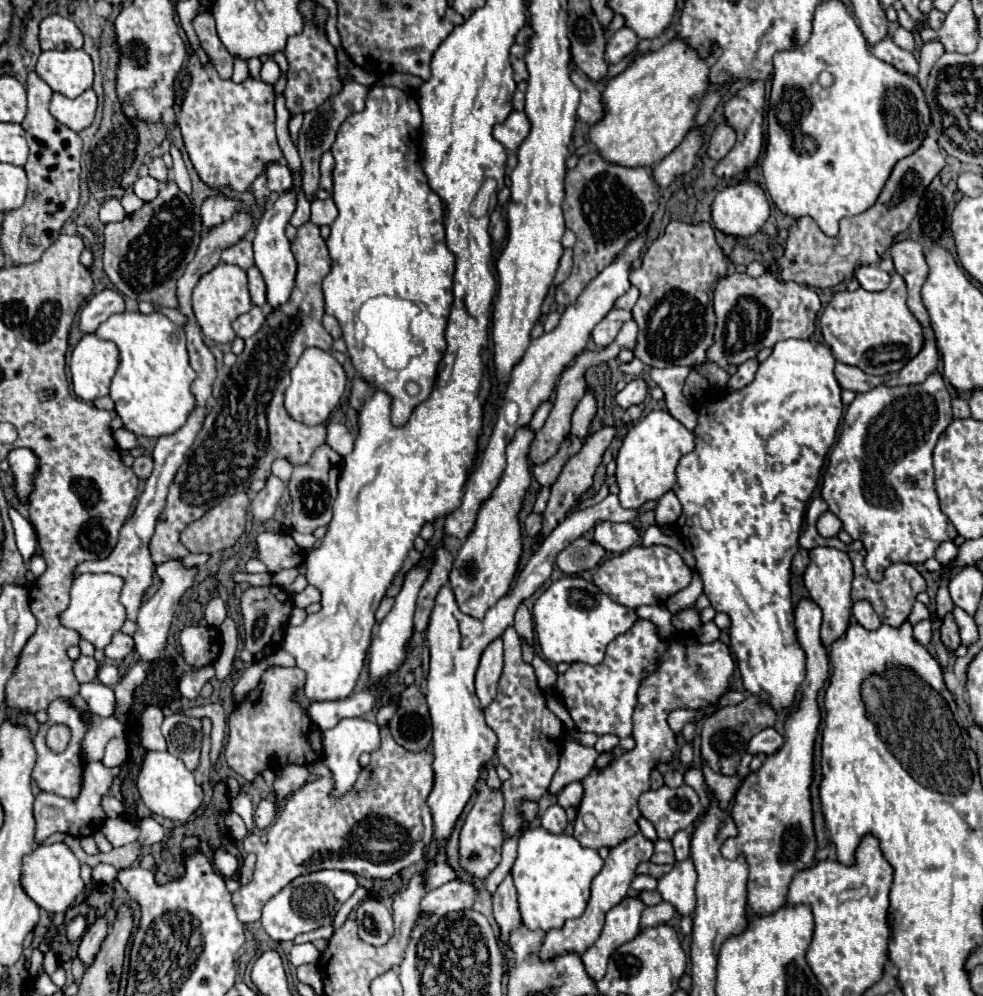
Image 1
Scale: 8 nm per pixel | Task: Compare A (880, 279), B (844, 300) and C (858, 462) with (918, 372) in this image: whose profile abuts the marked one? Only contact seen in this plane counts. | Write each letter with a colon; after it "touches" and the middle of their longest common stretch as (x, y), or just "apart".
A: apart
B: touches (906, 363)
C: touches (907, 384)

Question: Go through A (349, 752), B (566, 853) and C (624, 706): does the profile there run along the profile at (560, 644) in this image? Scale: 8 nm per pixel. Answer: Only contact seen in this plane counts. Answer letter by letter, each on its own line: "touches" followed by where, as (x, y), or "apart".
A: apart
B: apart
C: touches (605, 649)

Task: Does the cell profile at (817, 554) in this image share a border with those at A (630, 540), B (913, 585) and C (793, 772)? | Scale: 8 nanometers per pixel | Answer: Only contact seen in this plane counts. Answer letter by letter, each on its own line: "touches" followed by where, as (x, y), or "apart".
A: apart
B: touches (853, 577)
C: touches (821, 621)

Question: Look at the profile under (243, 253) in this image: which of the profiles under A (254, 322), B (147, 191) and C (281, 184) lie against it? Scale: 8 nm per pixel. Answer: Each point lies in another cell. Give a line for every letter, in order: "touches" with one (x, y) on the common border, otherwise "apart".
A: apart
B: apart
C: apart

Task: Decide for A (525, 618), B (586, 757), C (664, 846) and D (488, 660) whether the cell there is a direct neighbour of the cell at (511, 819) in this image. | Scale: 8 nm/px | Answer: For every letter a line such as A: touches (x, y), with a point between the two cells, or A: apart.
A: touches (517, 633)
B: touches (557, 767)
C: apart
D: touches (500, 674)

